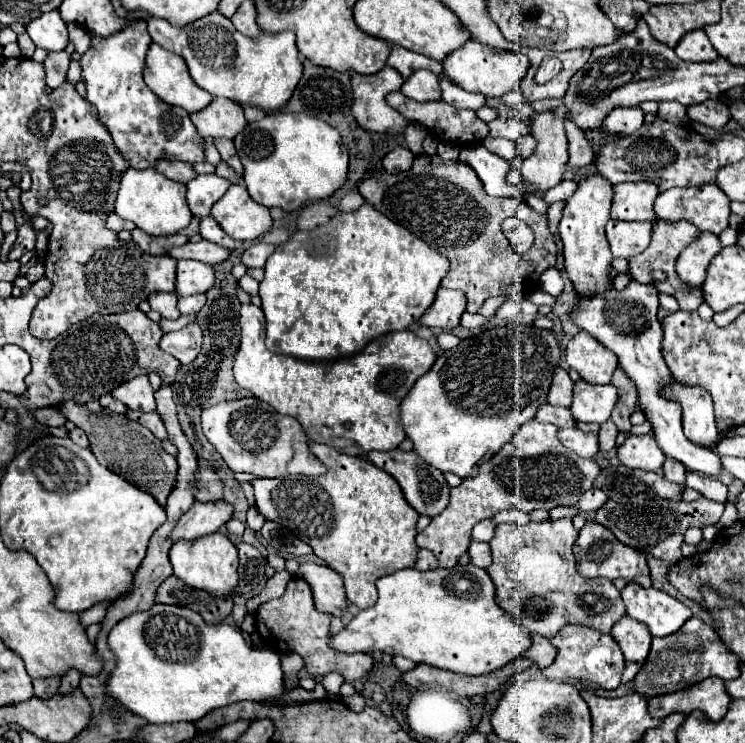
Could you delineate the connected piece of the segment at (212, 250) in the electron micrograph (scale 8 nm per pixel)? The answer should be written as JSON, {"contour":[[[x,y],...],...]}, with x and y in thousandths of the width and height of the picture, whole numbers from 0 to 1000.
{"contour":[[[270,323],[270,326],[251,326],[246,331],[235,331],[224,339],[227,345],[243,350],[243,347],[256,347],[256,350],[267,350],[267,353],[278,353],[278,355],[294,355],[299,350],[307,347],[310,339],[305,339],[305,334],[297,334],[294,328]]]}

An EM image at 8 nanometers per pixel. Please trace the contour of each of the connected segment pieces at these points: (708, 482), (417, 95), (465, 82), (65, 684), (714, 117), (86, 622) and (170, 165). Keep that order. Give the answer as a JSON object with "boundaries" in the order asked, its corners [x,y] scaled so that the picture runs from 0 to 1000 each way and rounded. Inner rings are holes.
{"boundaries":[[[[922,633],[922,649],[919,649],[925,657],[933,657],[938,659],[944,668],[960,673],[960,676],[973,676],[976,673],[976,654],[968,651],[962,643],[946,643],[946,641],[938,641],[928,633]]],[[[562,94],[554,97],[552,105],[538,116],[538,124],[546,127],[549,132],[560,137],[573,137],[573,135],[589,135],[592,132],[592,118],[589,118],[589,105],[581,97]]],[[[627,54],[616,67],[605,70],[595,81],[595,97],[603,108],[627,118],[630,124],[646,124],[651,129],[675,129],[697,116],[699,105],[710,94],[710,78],[699,70],[667,70],[654,59],[643,59],[638,54]]],[[[101,902],[101,904],[90,904],[90,910],[85,910],[85,915],[82,915],[82,923],[79,923],[79,929],[77,929],[77,934],[79,937],[87,937],[90,931],[98,931],[103,923],[106,923],[106,915],[109,915],[109,910],[106,910],[106,904]]],[[[946,135],[944,140],[933,140],[922,145],[922,156],[949,172],[970,172],[979,164],[979,143],[965,135]]],[[[146,810],[130,813],[130,816],[125,816],[125,818],[114,821],[114,824],[109,824],[109,840],[111,840],[114,845],[122,843],[122,840],[133,840],[133,837],[141,832],[144,818],[146,818]]],[[[216,215],[216,218],[211,218],[211,229],[216,234],[221,234],[224,240],[246,245],[246,248],[251,248],[254,242],[259,242],[264,237],[259,223],[251,218],[243,218],[243,215]]]]}

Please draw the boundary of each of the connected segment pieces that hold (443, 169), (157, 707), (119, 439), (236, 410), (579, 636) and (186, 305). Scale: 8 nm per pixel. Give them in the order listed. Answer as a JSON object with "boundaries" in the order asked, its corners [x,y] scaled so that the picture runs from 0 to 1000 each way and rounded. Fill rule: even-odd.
{"boundaries":[[[[562,207],[552,229],[538,234],[517,231],[511,237],[493,240],[482,248],[482,258],[493,275],[514,285],[528,299],[544,304],[605,353],[592,385],[624,393],[630,420],[640,420],[643,412],[659,398],[686,398],[721,390],[726,361],[734,363],[745,358],[748,331],[742,326],[742,315],[737,312],[734,288],[718,285],[697,264],[654,264],[648,248],[643,248],[643,237],[638,237],[638,229],[621,218],[600,218],[589,210]],[[683,291],[705,296],[718,312],[718,326],[705,345],[694,345],[672,312],[672,299]],[[721,339],[726,339],[723,347]]],[[[208,813],[197,824],[179,826],[149,848],[146,872],[157,883],[157,899],[144,918],[146,937],[203,974],[227,974],[243,969],[262,972],[270,969],[278,958],[307,950],[313,945],[364,942],[380,934],[380,904],[372,878],[361,872],[342,875],[329,864],[315,843],[281,843],[264,824],[256,824],[254,818]]],[[[98,538],[85,541],[79,546],[79,552],[103,576],[114,579],[114,584],[119,590],[122,608],[128,611],[128,616],[133,619],[133,624],[138,624],[141,630],[152,633],[154,638],[160,638],[170,649],[176,649],[176,651],[192,657],[195,662],[200,662],[203,668],[208,668],[208,673],[216,681],[221,678],[224,668],[230,665],[230,659],[235,654],[238,619],[232,614],[227,614],[216,603],[216,592],[213,590],[208,590],[195,573],[173,565],[168,557],[152,557],[149,552],[119,555],[117,546],[101,544]]],[[[326,536],[294,541],[270,557],[272,581],[289,606],[299,614],[313,635],[334,635],[345,643],[380,643],[391,638],[431,641],[439,635],[423,611],[415,606],[415,590],[404,571],[369,555],[358,541],[345,536]]],[[[758,843],[750,848],[750,853],[740,861],[740,867],[750,875],[745,891],[737,899],[729,899],[729,910],[737,915],[761,915],[761,913],[783,913],[791,918],[799,918],[815,929],[826,929],[834,918],[834,907],[839,899],[836,878],[831,875],[831,867],[809,851],[801,851],[788,843]]],[[[259,396],[240,401],[240,417],[243,423],[264,423],[275,409],[275,396]]]]}

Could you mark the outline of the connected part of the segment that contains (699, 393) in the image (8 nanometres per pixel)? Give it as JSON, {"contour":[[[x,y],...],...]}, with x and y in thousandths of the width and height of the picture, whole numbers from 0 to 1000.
{"contour":[[[903,509],[887,522],[887,533],[911,541],[917,552],[917,581],[925,592],[952,603],[965,595],[965,581],[957,560],[957,538],[946,522],[911,517],[911,511]]]}

